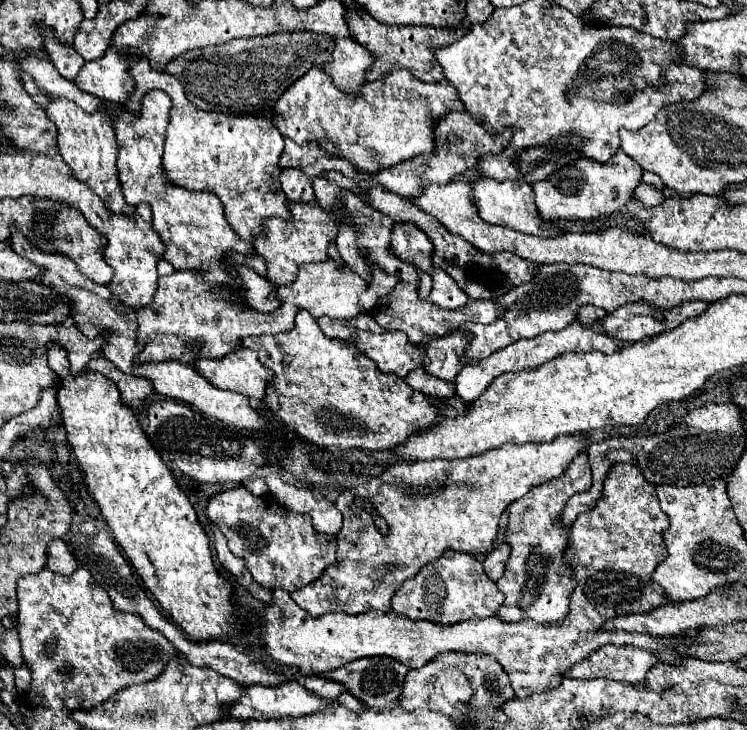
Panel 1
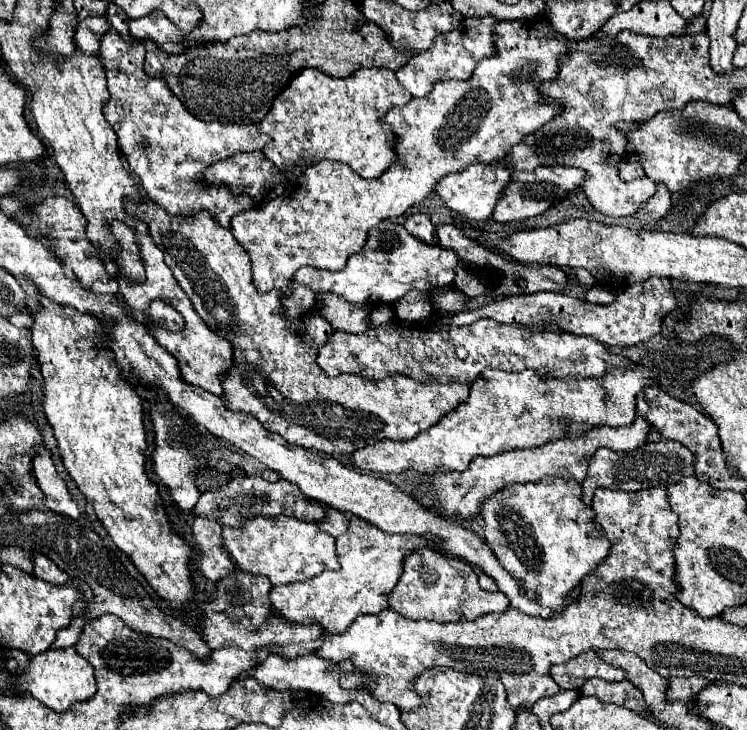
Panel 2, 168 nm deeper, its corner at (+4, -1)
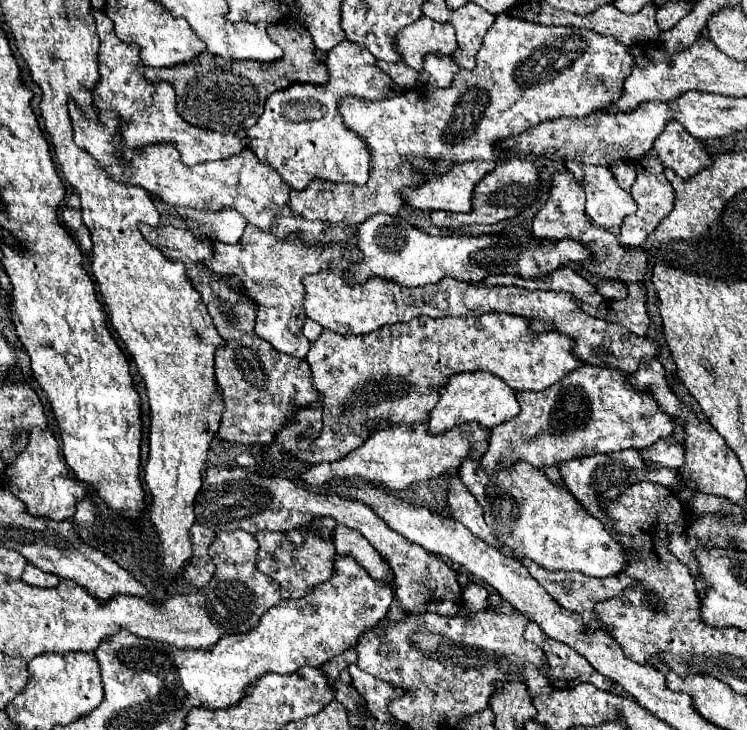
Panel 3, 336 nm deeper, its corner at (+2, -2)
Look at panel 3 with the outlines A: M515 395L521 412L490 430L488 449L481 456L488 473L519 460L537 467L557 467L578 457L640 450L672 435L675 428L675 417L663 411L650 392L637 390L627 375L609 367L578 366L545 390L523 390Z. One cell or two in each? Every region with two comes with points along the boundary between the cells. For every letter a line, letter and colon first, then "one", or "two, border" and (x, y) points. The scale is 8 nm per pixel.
A: one

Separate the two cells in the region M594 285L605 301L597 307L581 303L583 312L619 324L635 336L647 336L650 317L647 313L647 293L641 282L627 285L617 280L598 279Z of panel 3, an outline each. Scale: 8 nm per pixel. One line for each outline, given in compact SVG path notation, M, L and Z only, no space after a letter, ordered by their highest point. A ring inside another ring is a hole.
M598 279L594 285L605 300L619 301L628 295L627 284L617 280Z
M641 282L627 285L628 295L623 300L605 300L601 306L580 304L583 312L613 324L619 324L635 336L647 336L650 317L647 313L647 293Z

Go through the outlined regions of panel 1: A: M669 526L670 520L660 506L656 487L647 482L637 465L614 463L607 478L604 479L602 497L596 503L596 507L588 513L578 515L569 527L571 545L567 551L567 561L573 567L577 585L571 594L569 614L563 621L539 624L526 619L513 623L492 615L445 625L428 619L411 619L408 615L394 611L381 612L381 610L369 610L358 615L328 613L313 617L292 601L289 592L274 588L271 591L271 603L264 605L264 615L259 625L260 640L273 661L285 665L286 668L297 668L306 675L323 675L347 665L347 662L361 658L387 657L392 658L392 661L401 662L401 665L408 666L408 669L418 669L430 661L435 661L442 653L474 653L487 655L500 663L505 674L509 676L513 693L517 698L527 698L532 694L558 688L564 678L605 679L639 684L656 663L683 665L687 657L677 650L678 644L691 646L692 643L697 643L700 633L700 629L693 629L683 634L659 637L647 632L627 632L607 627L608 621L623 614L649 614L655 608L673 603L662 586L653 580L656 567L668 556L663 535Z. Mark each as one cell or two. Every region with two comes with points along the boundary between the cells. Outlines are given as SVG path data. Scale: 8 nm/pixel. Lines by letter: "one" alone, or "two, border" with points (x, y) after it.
A: two, border (657, 662), (650, 652), (640, 647), (608, 643), (571, 665), (562, 674), (564, 677)

